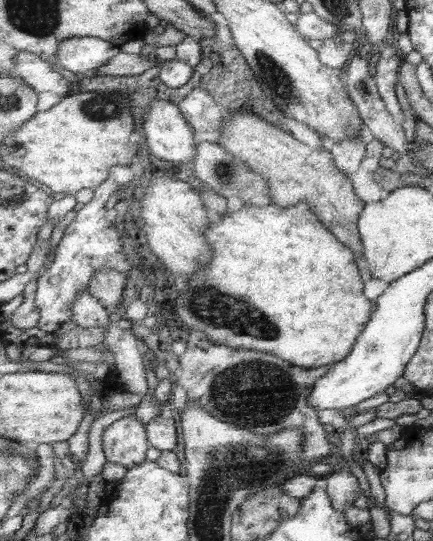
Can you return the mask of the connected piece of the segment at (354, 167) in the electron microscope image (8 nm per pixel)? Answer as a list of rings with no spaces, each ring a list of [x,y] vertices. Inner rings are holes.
[[[342,140],[335,143],[330,152],[340,172],[352,176],[360,171],[366,160],[368,140]]]

